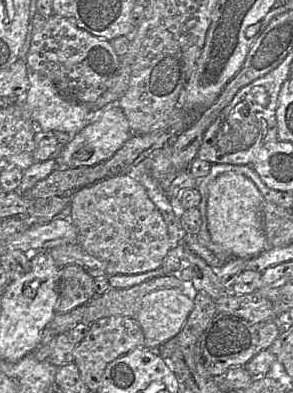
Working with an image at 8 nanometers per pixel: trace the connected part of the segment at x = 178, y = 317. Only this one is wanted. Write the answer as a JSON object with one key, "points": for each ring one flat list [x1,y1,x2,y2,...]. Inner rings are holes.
{"points":[[162,288,148,293,135,319,145,337,145,347,158,349,182,329,194,301,177,288]]}

